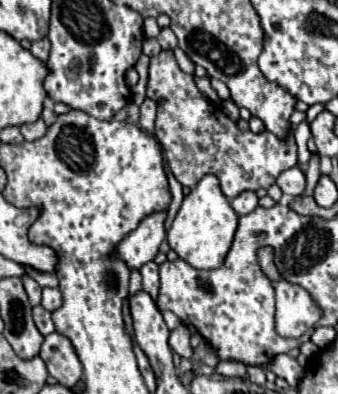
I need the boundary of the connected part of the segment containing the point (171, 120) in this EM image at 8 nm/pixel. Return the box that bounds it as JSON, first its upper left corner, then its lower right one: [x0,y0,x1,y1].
[147,49,297,199]

